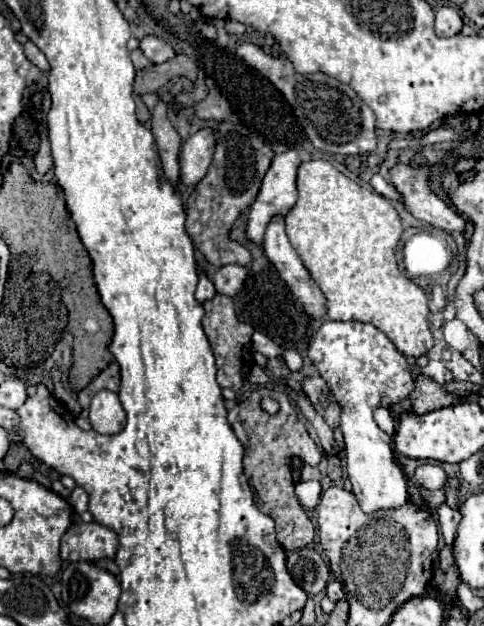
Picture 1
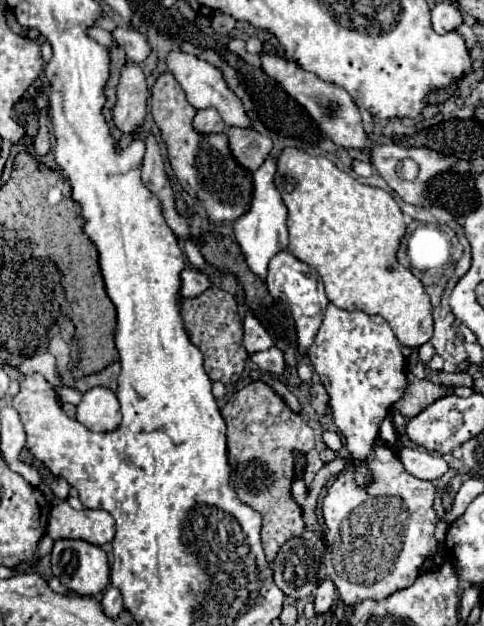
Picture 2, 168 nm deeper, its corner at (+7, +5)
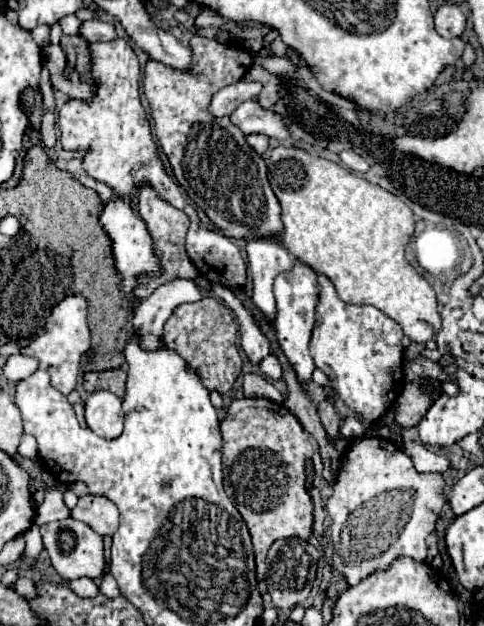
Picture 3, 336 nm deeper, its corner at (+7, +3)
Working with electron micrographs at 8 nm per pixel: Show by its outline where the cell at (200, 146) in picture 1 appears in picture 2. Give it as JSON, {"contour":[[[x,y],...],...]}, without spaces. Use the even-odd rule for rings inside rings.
{"contour":[[[208,107],[196,113],[194,127],[198,127],[198,131],[202,133],[214,133],[214,131],[224,131],[224,121],[214,107]]]}

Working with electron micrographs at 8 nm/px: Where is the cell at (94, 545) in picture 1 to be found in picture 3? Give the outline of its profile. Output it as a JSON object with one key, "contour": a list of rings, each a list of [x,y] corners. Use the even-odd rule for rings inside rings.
{"contour":[[[80,497],[72,517],[90,525],[98,535],[114,535],[118,529],[118,509],[106,497]]]}

